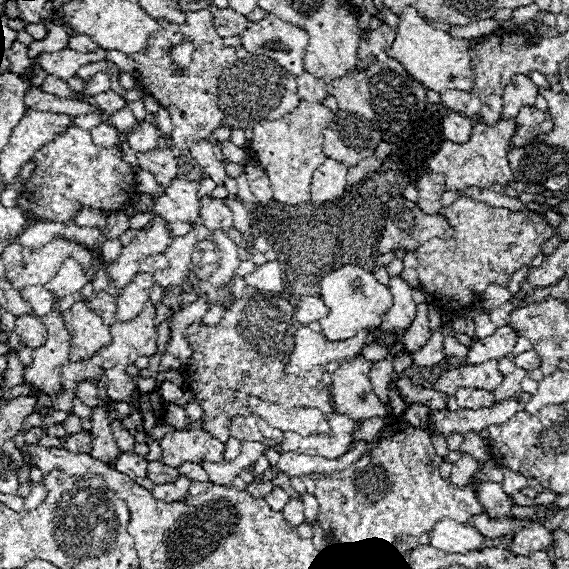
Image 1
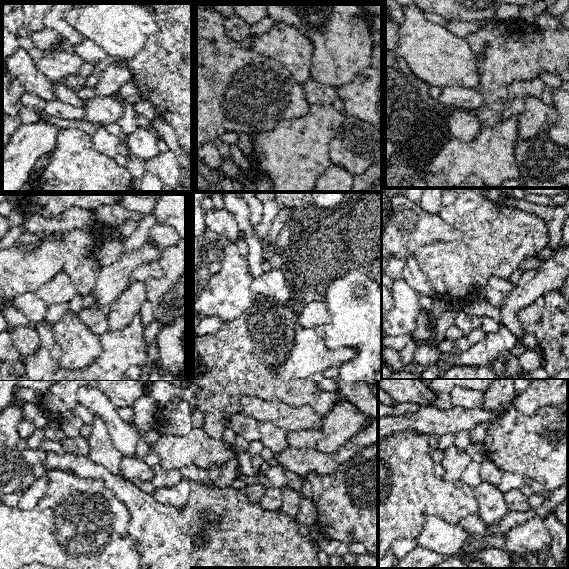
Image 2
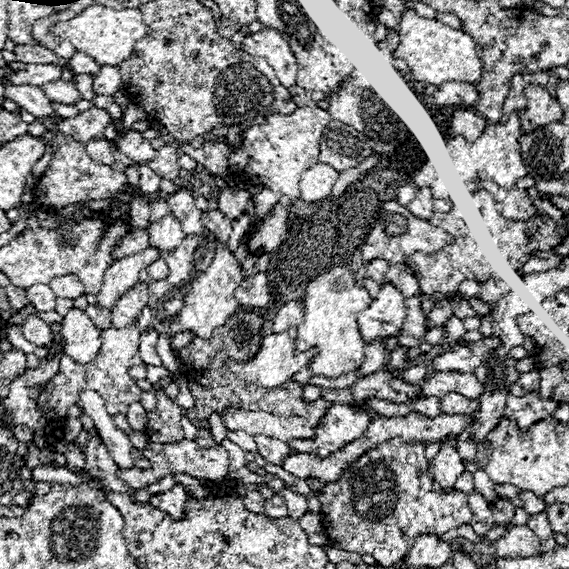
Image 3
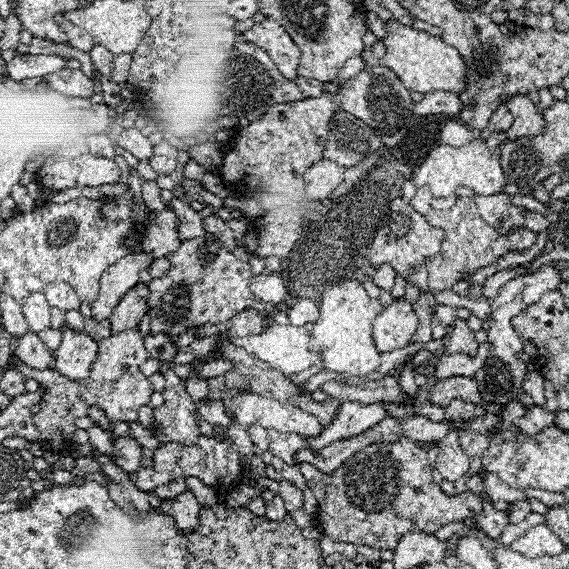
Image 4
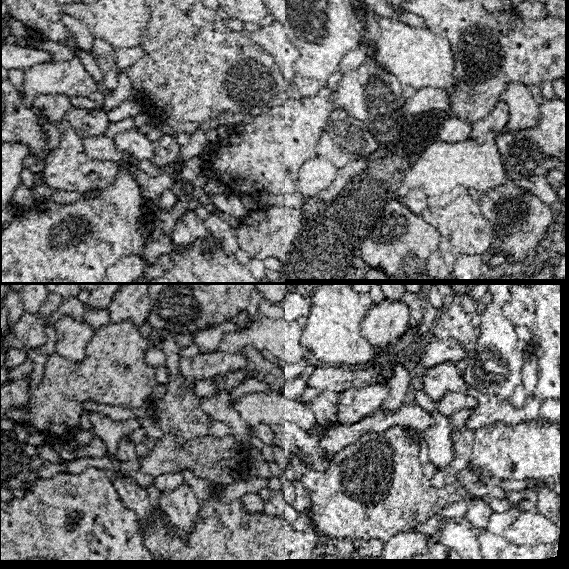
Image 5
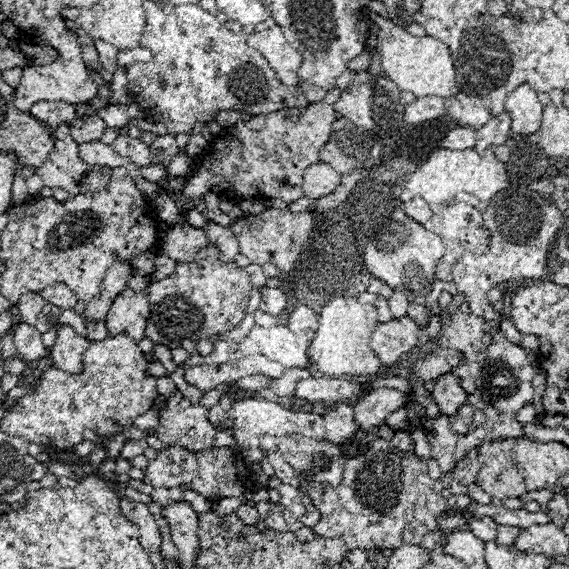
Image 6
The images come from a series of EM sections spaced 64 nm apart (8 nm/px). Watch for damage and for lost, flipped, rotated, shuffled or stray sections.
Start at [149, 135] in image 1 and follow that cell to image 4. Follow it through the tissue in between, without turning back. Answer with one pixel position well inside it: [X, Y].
[133, 140]

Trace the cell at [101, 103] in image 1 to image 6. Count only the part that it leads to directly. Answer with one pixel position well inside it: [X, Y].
[87, 130]

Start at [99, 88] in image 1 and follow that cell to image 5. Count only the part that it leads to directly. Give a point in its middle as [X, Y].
[126, 57]

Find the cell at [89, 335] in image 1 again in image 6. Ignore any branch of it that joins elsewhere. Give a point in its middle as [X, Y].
[67, 351]

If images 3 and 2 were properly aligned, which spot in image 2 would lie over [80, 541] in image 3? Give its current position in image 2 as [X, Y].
[87, 532]

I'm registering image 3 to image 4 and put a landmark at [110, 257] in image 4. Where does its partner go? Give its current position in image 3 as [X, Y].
[113, 260]

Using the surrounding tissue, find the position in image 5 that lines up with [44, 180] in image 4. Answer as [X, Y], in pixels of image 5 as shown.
[46, 183]

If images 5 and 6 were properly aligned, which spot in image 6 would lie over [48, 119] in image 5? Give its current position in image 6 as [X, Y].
[46, 122]

